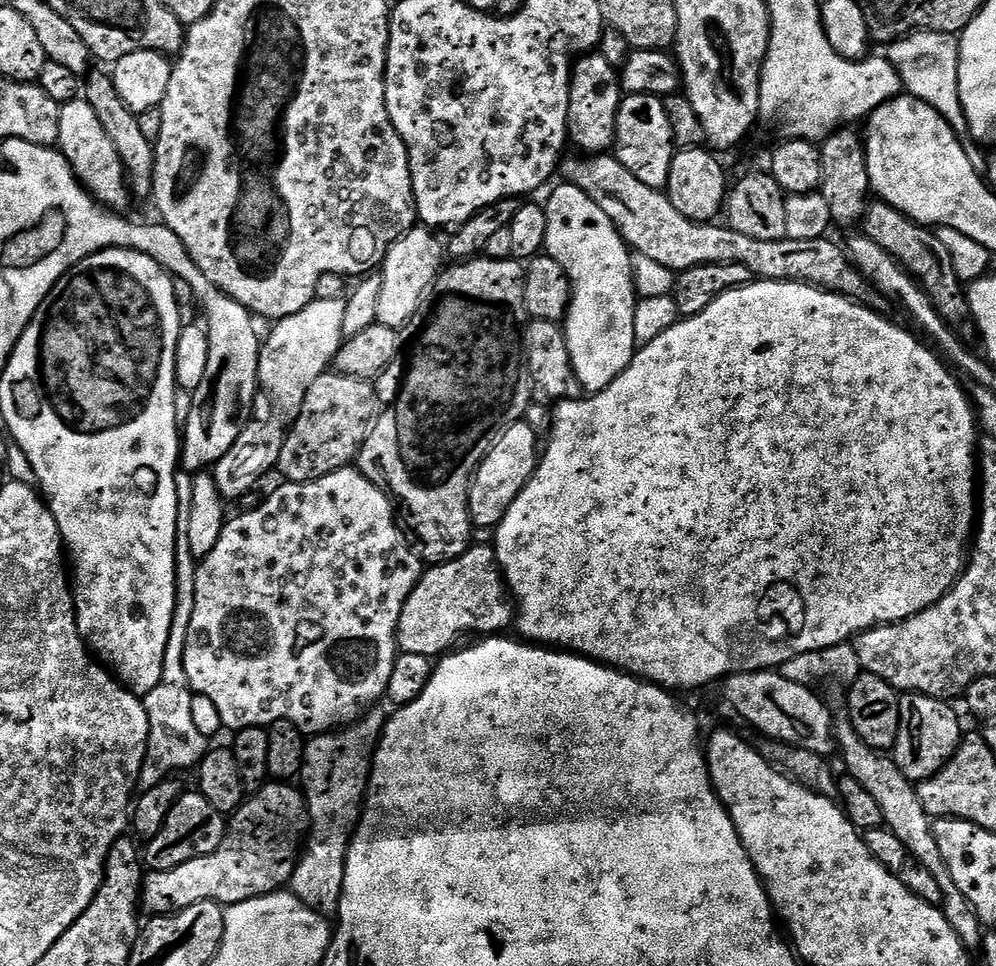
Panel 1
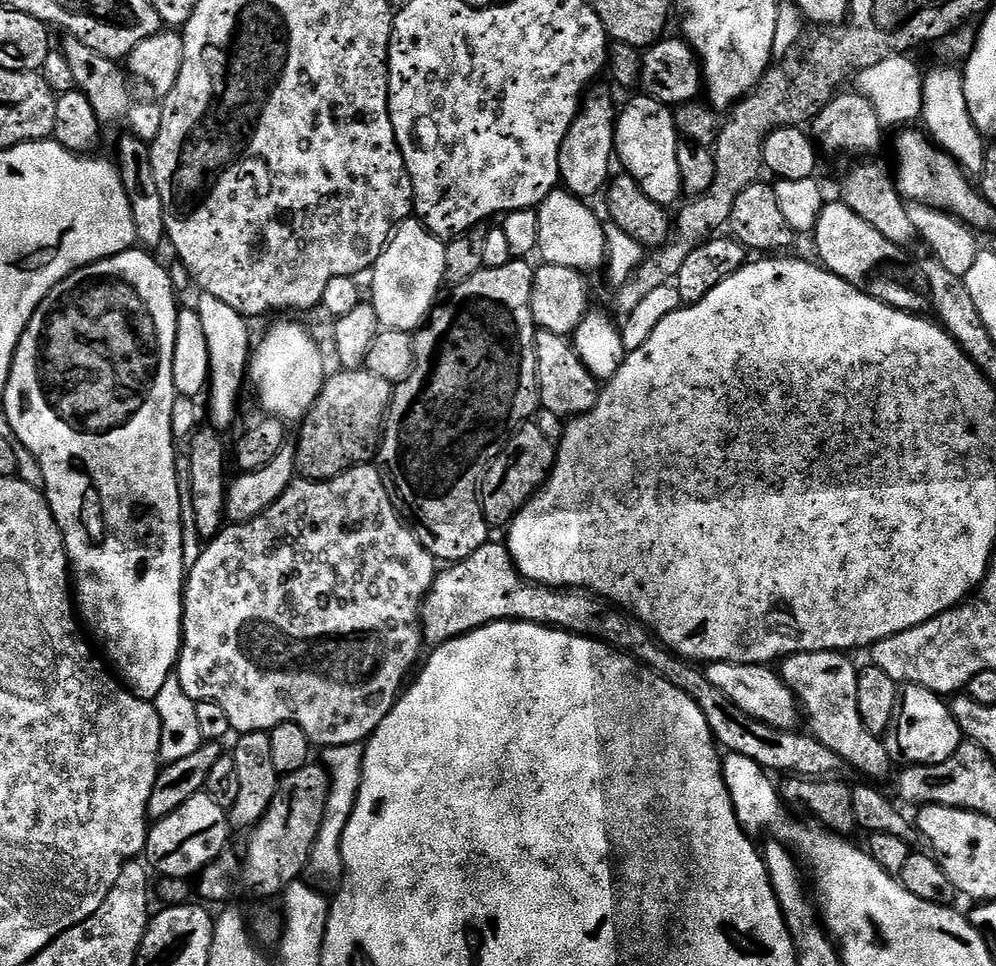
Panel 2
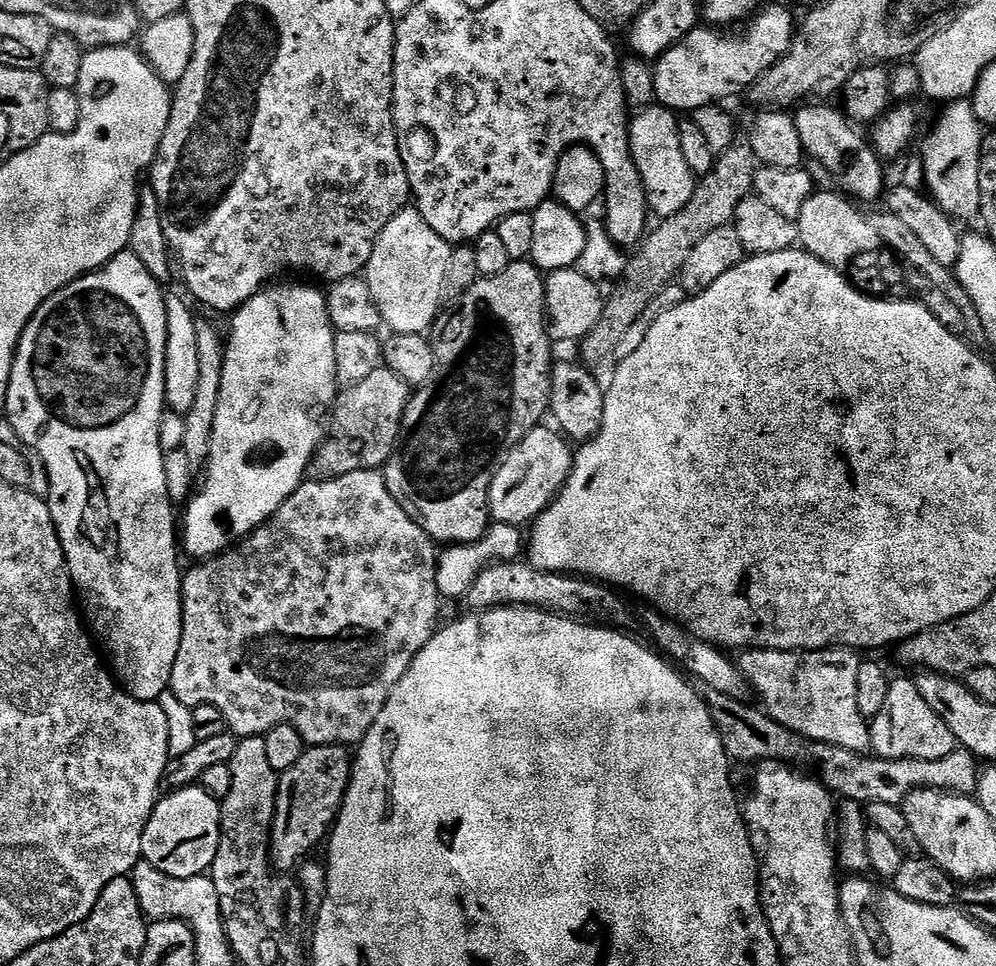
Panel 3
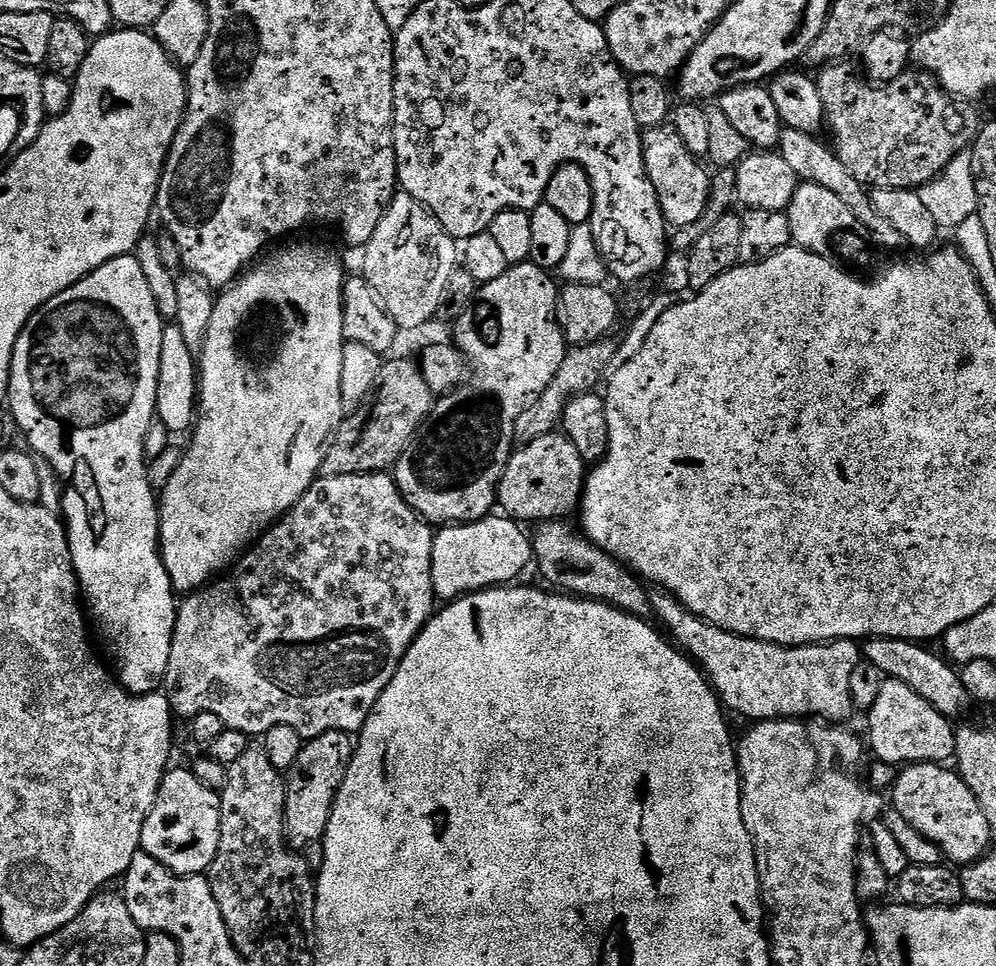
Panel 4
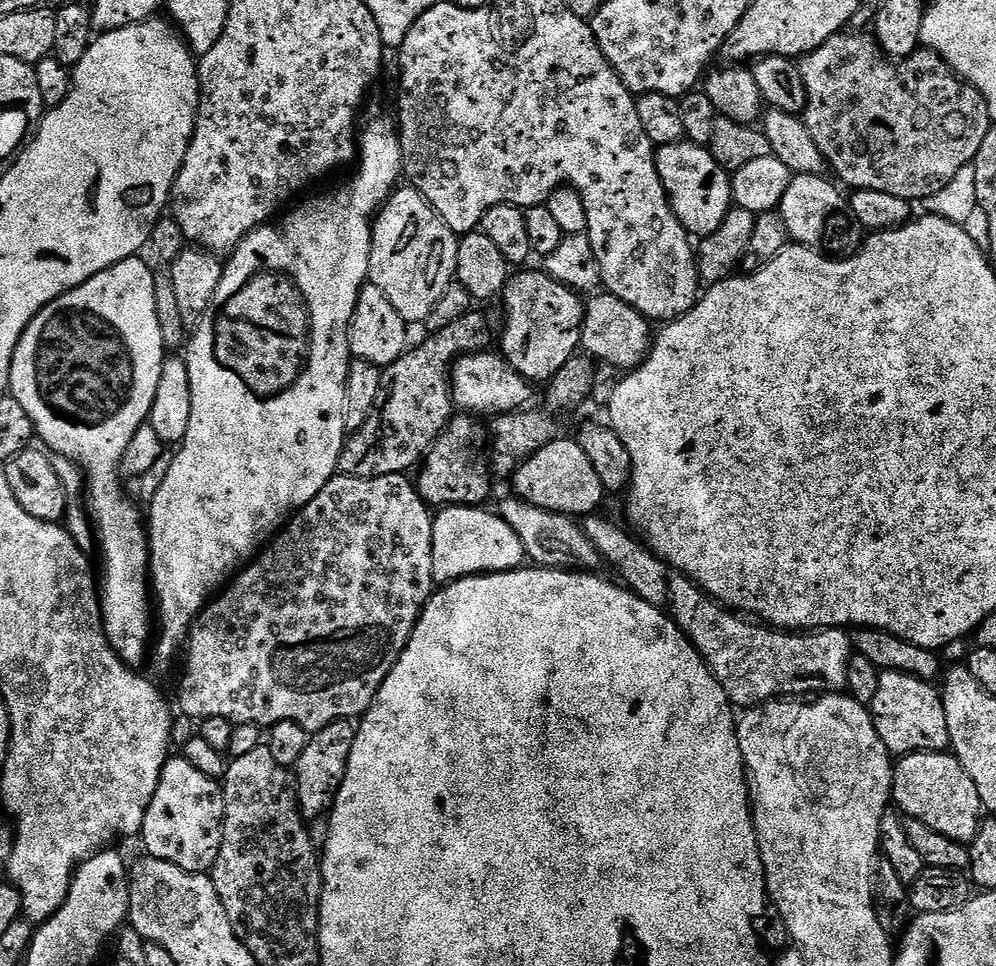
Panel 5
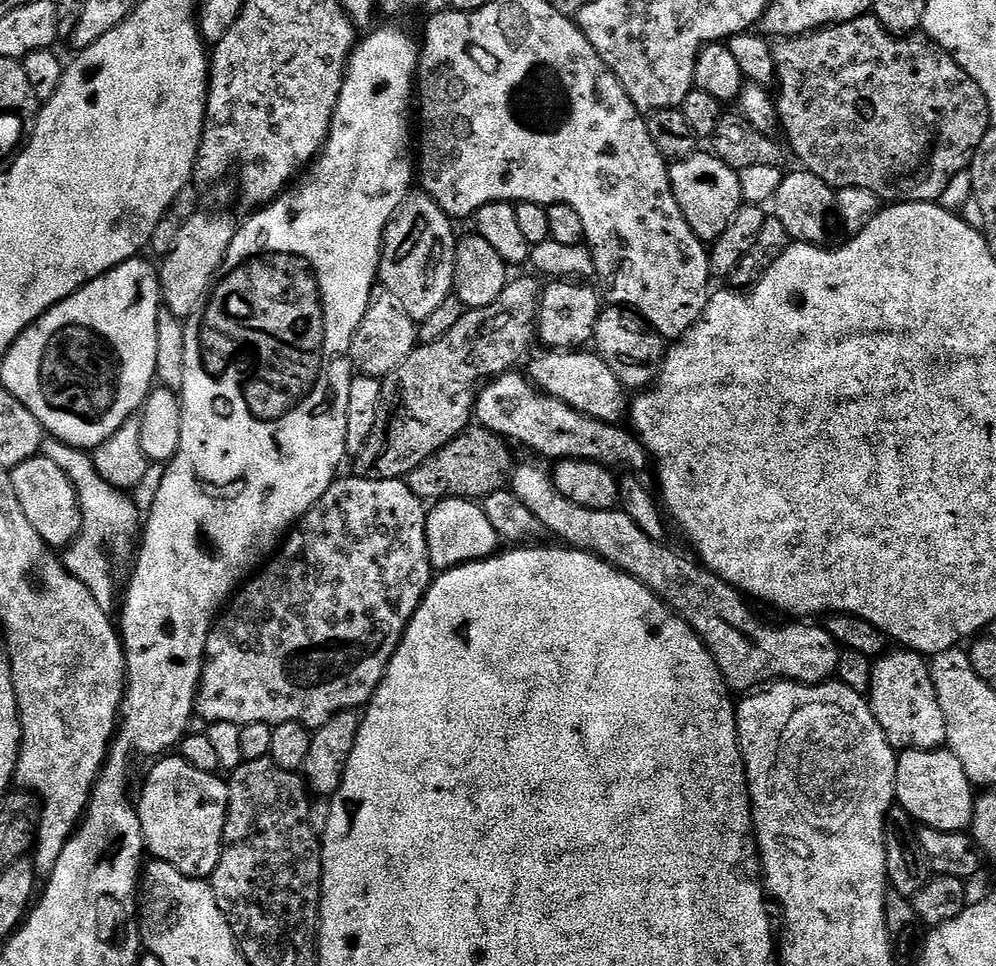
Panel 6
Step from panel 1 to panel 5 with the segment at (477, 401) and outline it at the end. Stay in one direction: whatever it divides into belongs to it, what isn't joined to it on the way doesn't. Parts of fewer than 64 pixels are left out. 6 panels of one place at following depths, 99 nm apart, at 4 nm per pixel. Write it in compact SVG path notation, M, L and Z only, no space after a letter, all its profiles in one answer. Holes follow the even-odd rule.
M520 270L520 272L509 279L508 285L503 290L502 301L504 300L504 333L499 333L498 344L500 340L499 351L502 353L505 360L507 360L508 365L513 368L513 370L520 376L525 376L530 382L537 382L536 380L541 380L541 382L547 382L551 380L554 374L558 374L558 370L562 370L562 366L566 366L566 362L570 362L572 356L577 355L578 349L580 348L580 327L584 321L584 305L585 301L581 299L579 295L571 288L568 288L564 284L560 284L559 281L552 279L551 276L544 270L539 270L539 272L524 272L528 270ZM456 414L448 421L444 432L436 443L428 451L428 455L422 461L422 467L419 469L420 477L415 477L414 483L416 491L424 500L425 504L433 509L439 510L448 507L462 507L464 505L480 506L485 502L484 499L492 492L492 480L494 481L494 472L490 467L490 432L483 428L481 421L472 414Z

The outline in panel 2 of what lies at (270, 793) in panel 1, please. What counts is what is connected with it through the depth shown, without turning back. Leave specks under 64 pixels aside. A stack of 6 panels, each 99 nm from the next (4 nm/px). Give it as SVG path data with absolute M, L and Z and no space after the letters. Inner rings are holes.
M309 762L302 770L283 777L268 813L247 833L244 861L239 864L231 854L225 854L213 864L207 864L204 871L199 873L195 881L197 884L194 884L195 891L196 888L200 891L199 899L228 900L240 883L244 883L245 890L252 896L279 897L285 888L301 879L308 867L314 838L318 838L318 830L322 826L329 788L328 772L320 762Z

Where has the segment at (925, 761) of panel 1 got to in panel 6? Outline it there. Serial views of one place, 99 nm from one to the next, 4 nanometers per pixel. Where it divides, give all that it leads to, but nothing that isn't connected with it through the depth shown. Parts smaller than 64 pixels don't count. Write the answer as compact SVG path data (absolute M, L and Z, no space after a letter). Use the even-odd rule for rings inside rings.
M889 651L872 666L870 703L874 718L897 750L917 748L931 752L943 749L948 743L946 718L942 718L942 706L938 706L929 661L918 652L896 651L900 652Z

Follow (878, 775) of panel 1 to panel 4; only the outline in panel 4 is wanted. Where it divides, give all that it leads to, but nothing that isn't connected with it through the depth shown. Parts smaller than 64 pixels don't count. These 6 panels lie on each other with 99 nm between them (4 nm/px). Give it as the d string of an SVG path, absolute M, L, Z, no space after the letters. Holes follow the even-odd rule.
M653 587L648 597L652 602L651 611L657 612L664 619L663 627L672 630L670 634L675 643L696 661L715 688L721 704L729 713L737 712L738 715L745 716L748 722L815 718L820 722L838 725L843 725L848 722L844 720L854 716L850 698L850 674L854 674L854 666L858 666L862 659L862 648L857 641L834 640L831 644L808 644L804 648L783 648L781 644L768 644L764 640L755 640L727 632L698 618L665 588Z

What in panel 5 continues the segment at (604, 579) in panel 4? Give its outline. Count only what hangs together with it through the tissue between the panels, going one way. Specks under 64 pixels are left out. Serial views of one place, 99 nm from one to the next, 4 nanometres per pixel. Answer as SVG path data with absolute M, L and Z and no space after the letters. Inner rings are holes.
M509 494L498 508L498 515L518 534L525 547L527 559L541 568L560 568L563 572L596 572L602 564L602 558L586 538L583 527L573 517L563 516L561 512L542 510L538 506L526 503L515 494Z

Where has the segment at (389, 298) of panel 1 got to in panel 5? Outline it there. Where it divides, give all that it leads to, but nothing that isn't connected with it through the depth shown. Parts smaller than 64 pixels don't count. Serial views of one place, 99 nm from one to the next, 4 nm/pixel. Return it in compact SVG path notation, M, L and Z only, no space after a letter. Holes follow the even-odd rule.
M400 186L388 197L383 208L375 217L372 226L372 249L368 263L370 282L390 298L394 310L402 314L402 318L409 322L427 321L428 315L434 310L438 298L454 283L456 275L456 245L457 233L450 231L446 222L442 222L439 214L426 202L426 198L417 188Z

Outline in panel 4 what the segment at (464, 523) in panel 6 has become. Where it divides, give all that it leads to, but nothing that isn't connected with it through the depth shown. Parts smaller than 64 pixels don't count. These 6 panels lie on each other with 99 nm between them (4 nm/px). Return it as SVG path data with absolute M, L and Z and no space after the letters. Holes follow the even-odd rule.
M500 514L490 515L478 523L464 527L461 525L441 527L433 537L431 552L431 578L437 599L451 602L471 592L513 583L515 581L513 579L534 560L531 537L521 528L523 527L517 521ZM462 532L468 562L462 562Z

